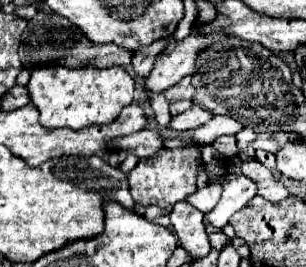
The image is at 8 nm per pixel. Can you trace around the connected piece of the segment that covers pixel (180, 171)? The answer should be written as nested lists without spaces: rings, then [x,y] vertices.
[[[198,148],[188,150],[162,150],[158,156],[142,158],[136,168],[128,174],[130,192],[134,196],[134,202],[142,208],[146,206],[158,206],[158,208],[170,208],[178,200],[188,198],[196,190],[196,172],[202,162],[202,154]]]

